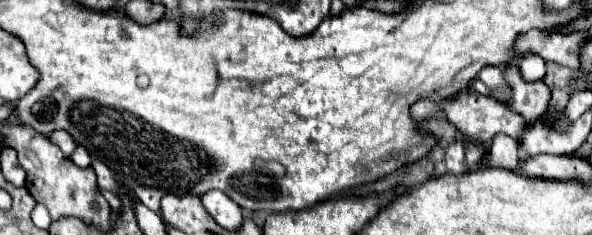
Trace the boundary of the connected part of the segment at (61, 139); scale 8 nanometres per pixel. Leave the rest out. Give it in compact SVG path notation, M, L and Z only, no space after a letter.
M52 132L52 134L48 134L50 136L50 140L54 140L60 148L62 148L62 152L66 154L66 156L70 156L72 154L72 150L76 150L76 140L68 134L68 132Z

